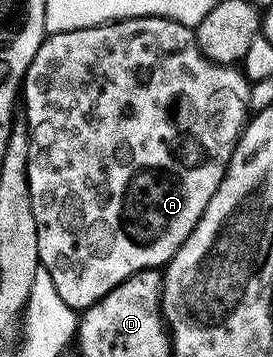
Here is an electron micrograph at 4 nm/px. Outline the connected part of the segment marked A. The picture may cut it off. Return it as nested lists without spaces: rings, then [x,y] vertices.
[[[131,16],[127,20],[111,20],[108,24],[46,35],[35,58],[31,58],[31,66],[27,66],[19,92],[23,97],[23,108],[25,104],[23,123],[29,132],[27,182],[31,194],[31,214],[35,214],[39,238],[40,267],[51,274],[51,282],[55,282],[55,290],[67,306],[74,310],[90,308],[99,302],[99,298],[115,290],[119,282],[137,272],[148,268],[160,269],[169,263],[191,230],[195,230],[199,218],[203,218],[203,210],[207,210],[207,202],[211,202],[211,194],[215,194],[215,190],[219,190],[219,182],[223,182],[231,154],[247,123],[250,83],[240,67],[208,60],[197,45],[196,31],[190,25],[168,20],[166,16]]]

